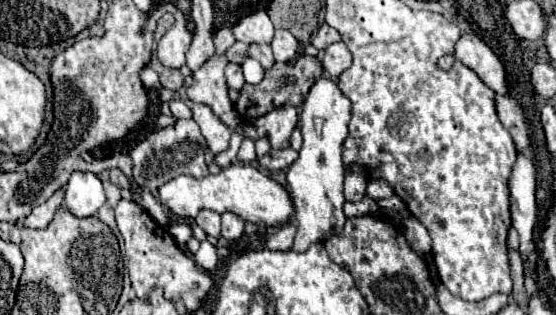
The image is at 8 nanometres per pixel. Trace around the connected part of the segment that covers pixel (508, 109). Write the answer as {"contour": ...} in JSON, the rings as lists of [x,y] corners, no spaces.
{"contour":[[[495,95],[497,101],[497,115],[501,119],[501,123],[509,129],[509,133],[513,135],[517,152],[525,153],[529,151],[531,139],[529,139],[529,127],[525,123],[523,117],[523,109],[521,105],[513,99],[513,97],[503,97],[503,95]]]}

